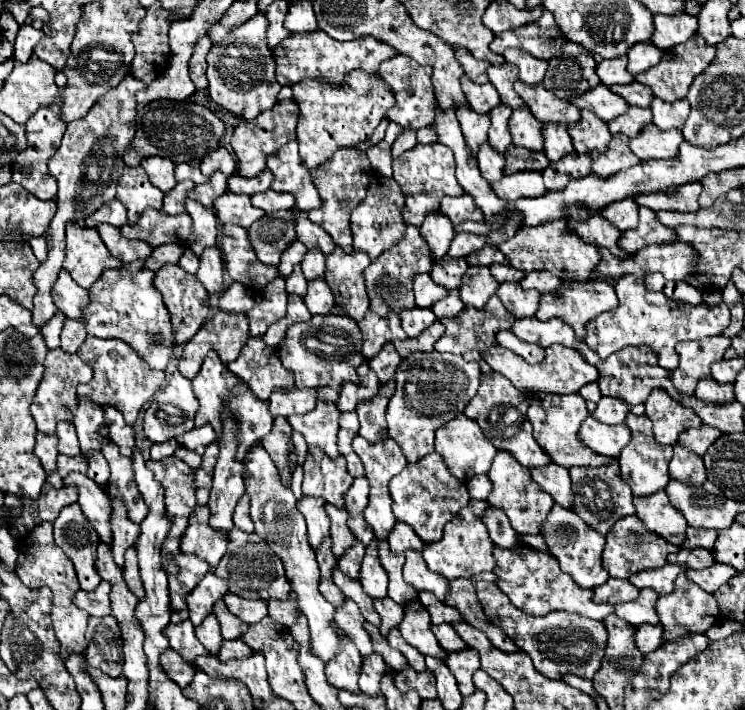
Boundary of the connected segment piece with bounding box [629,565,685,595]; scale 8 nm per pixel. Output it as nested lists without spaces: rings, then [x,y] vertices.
[[[663,565],[663,569],[647,569],[643,573],[635,573],[635,577],[629,577],[629,581],[637,589],[649,587],[649,589],[657,591],[659,595],[665,595],[665,593],[671,593],[675,577],[681,571],[685,571],[685,569],[679,569],[679,565]]]

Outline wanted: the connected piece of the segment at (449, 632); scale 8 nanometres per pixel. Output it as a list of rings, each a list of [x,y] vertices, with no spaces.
[[[443,623],[443,625],[433,625],[431,631],[435,633],[439,645],[447,651],[447,653],[455,653],[459,649],[467,649],[465,641],[455,633],[455,629],[449,625],[449,623]]]

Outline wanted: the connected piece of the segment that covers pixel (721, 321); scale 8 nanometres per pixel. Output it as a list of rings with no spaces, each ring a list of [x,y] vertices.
[[[635,275],[621,277],[615,285],[615,293],[619,305],[611,311],[597,315],[593,321],[585,325],[585,343],[591,349],[595,349],[603,359],[629,345],[633,347],[651,345],[659,357],[659,365],[669,371],[675,371],[679,367],[679,355],[675,351],[675,345],[682,341],[719,335],[729,325],[729,307],[725,303],[687,305],[681,301],[673,301],[665,293],[649,291],[645,287],[643,277]]]

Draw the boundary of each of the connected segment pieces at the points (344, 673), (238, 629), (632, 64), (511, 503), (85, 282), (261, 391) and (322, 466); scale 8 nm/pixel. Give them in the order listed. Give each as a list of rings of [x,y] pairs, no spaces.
[[[331,623],[331,627],[339,637],[339,649],[335,657],[325,665],[325,675],[331,681],[331,685],[339,689],[359,691],[357,679],[361,673],[361,653],[359,649],[355,649],[355,643],[337,629],[335,623]]]
[[[223,599],[215,603],[213,615],[215,615],[217,621],[219,621],[221,637],[223,637],[223,639],[239,639],[239,637],[249,629],[249,625],[243,625],[243,621],[239,621],[233,613],[229,613],[229,609],[227,609],[225,603],[223,603]]]
[[[641,41],[639,45],[633,45],[629,49],[627,57],[629,57],[627,69],[635,75],[635,73],[643,73],[649,67],[657,65],[661,61],[661,57],[663,57],[663,51],[657,49],[655,45],[651,45],[651,41]]]
[[[499,451],[491,463],[491,469],[489,469],[489,479],[493,483],[493,491],[489,495],[489,503],[503,509],[511,521],[511,527],[517,531],[517,533],[539,533],[539,525],[545,521],[547,513],[551,511],[553,507],[553,497],[549,493],[545,493],[543,489],[539,489],[539,485],[533,481],[531,473],[527,467],[519,465],[515,461],[515,457],[507,451]]]
[[[75,221],[67,225],[67,249],[63,269],[69,271],[77,285],[89,289],[99,279],[99,273],[113,265],[121,265],[121,261],[115,261],[115,257],[107,253],[107,247],[103,245],[95,229],[87,229]]]
[[[249,337],[247,345],[241,349],[239,359],[227,367],[239,379],[243,379],[247,385],[251,385],[253,393],[261,401],[267,401],[267,397],[273,389],[293,387],[291,371],[287,371],[287,369],[283,369],[283,365],[279,365],[279,357],[275,353],[277,353],[277,349],[269,347],[263,341],[263,337]]]
[[[309,447],[303,463],[303,495],[321,497],[335,507],[343,507],[343,493],[353,477],[345,469],[343,457],[329,459],[319,447]]]

